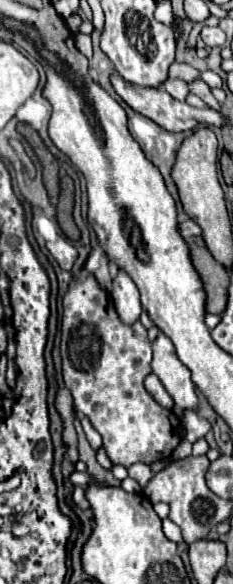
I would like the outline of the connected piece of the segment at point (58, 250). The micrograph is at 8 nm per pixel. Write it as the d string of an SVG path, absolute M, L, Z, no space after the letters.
M57 236L55 240L49 240L47 242L47 250L51 252L51 256L59 262L59 266L63 270L71 270L73 268L75 260L77 260L77 250L75 250L75 246L67 238Z

